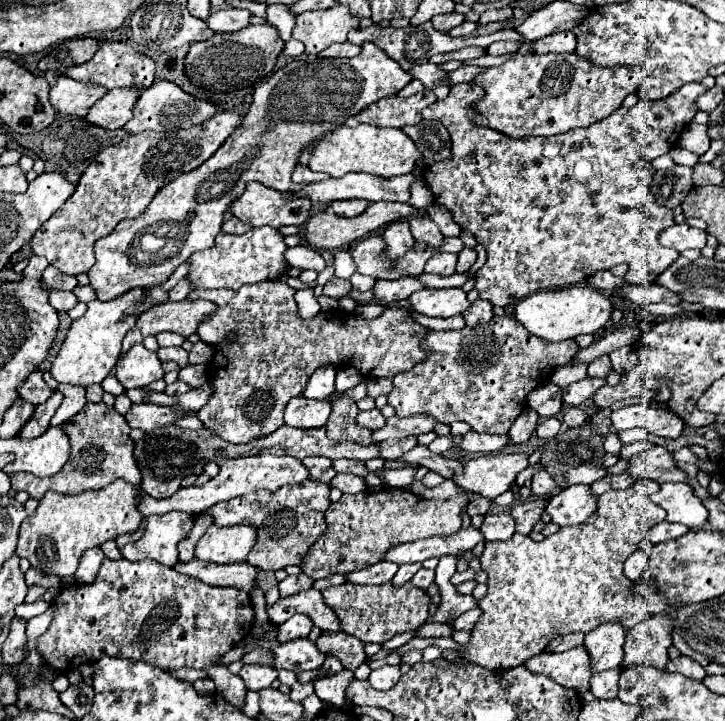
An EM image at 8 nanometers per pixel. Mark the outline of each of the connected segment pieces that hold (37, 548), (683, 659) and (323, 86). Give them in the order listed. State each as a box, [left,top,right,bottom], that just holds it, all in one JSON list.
[[15,480,143,576],[667,656,707,680],[87,42,411,300]]

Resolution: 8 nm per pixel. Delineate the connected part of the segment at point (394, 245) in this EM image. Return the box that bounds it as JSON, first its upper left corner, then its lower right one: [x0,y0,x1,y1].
[383,220,417,262]

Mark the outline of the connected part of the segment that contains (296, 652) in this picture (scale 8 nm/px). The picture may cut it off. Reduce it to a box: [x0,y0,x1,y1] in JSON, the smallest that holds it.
[273,638,325,674]

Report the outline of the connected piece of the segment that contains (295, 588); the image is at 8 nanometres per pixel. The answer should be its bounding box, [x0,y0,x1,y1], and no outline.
[279,574,313,598]

